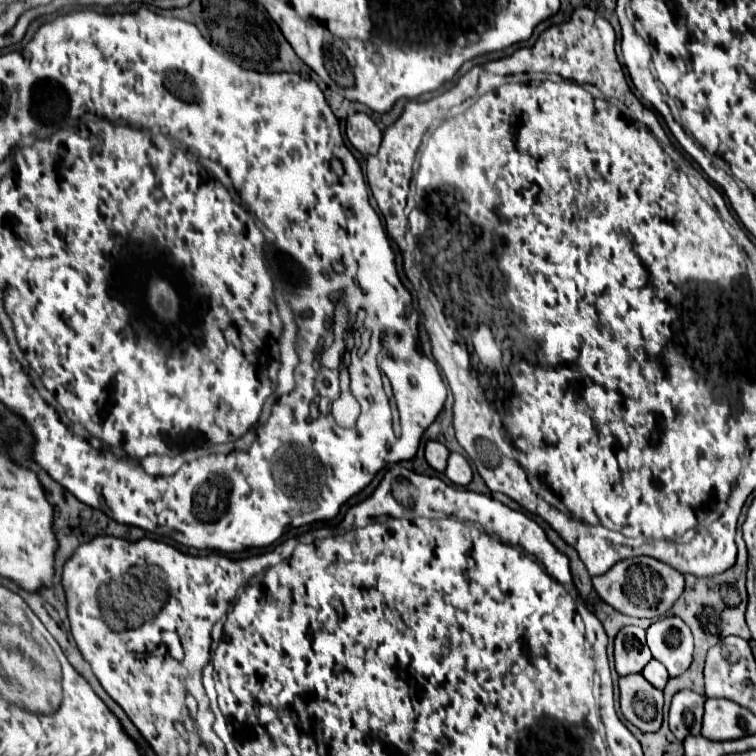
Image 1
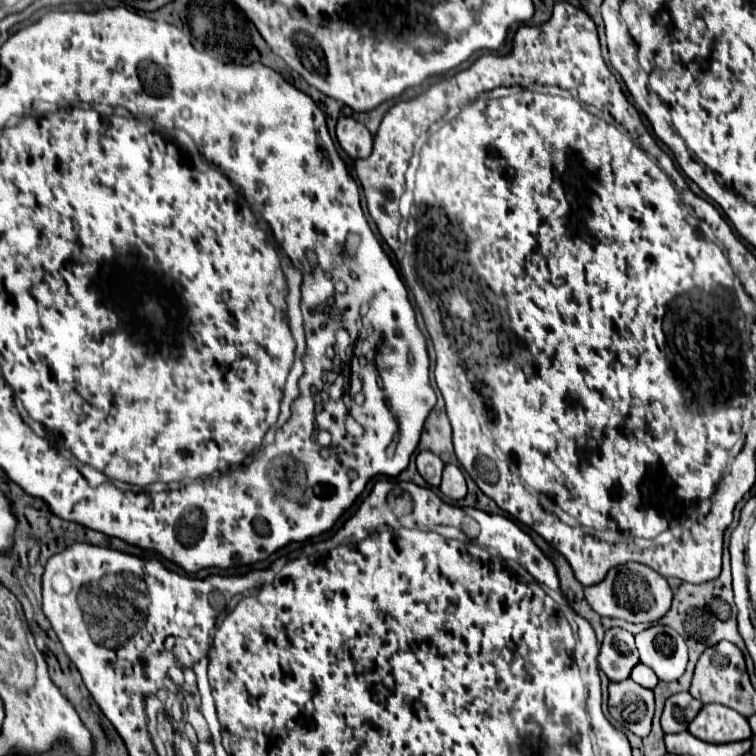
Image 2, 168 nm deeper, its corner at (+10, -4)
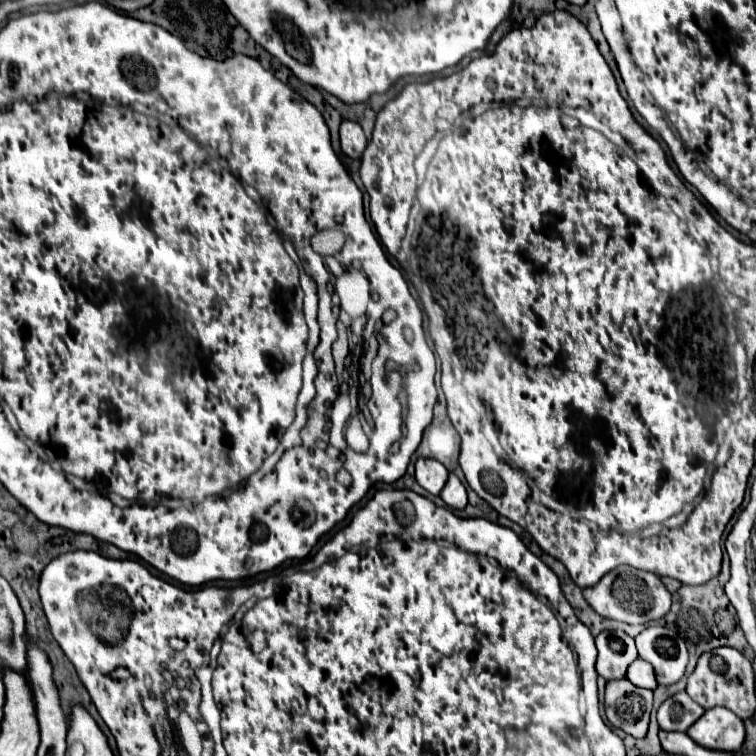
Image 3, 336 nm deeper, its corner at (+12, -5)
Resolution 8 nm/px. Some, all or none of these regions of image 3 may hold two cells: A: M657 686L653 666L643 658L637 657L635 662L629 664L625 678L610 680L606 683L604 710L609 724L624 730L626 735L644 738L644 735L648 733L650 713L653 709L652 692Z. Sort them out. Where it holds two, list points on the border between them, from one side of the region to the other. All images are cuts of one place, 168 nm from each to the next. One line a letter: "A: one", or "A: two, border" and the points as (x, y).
A: two, border (625, 678), (639, 687), (645, 687), (652, 691)

